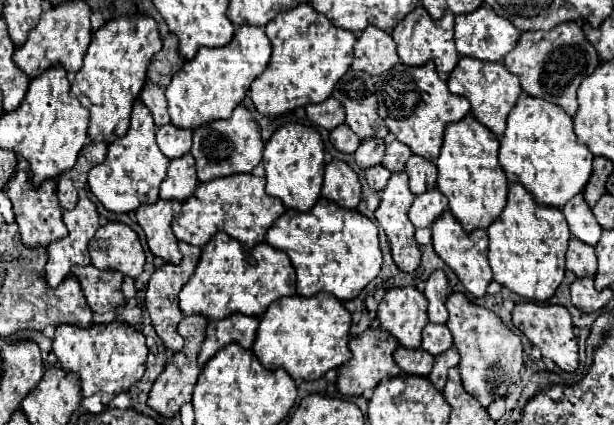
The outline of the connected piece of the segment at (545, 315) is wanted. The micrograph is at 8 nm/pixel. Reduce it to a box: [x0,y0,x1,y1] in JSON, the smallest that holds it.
[512,302,578,372]

